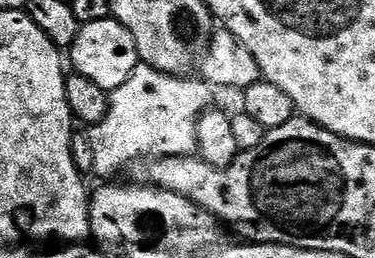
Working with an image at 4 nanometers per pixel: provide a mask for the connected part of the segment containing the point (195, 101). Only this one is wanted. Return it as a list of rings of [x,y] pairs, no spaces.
[[[138,63],[137,69],[114,92],[109,93],[109,109],[98,124],[88,129],[87,135],[91,142],[91,150],[95,153],[96,175],[113,178],[120,168],[133,164],[136,160],[152,162],[165,156],[191,156],[197,150],[197,123],[204,112],[214,107],[213,94],[215,88],[201,78],[189,80],[188,75],[172,76],[166,72],[155,70],[149,64]]]

